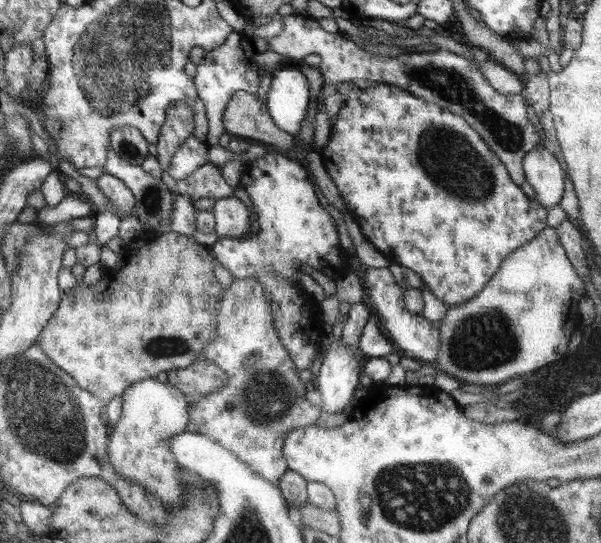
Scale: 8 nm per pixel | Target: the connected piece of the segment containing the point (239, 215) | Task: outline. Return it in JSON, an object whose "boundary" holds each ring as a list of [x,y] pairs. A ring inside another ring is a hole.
{"boundary":[[[234,195],[216,200],[212,211],[216,217],[214,231],[219,237],[238,239],[251,226],[248,207]]]}

